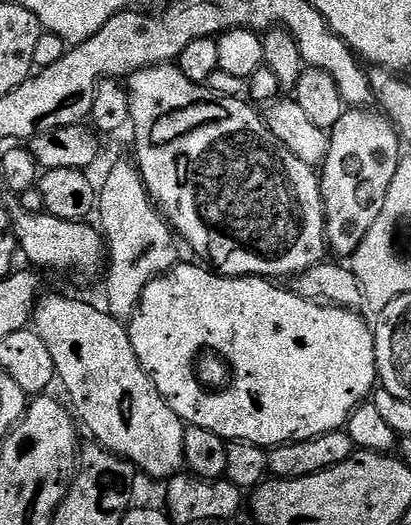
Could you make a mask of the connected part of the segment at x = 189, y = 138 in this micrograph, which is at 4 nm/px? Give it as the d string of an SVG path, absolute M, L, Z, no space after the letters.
M165 64L148 66L128 75L126 89L129 100L130 130L136 133L135 165L144 177L144 187L152 195L152 201L158 204L158 209L164 215L169 226L184 242L203 260L215 273L226 278L267 278L269 280L291 279L306 268L316 266L325 261L326 239L324 236L324 201L320 195L320 179L313 167L302 164L294 152L290 152L268 130L268 123L263 117L256 115L257 107L249 104L240 96L224 96L214 100L214 95L207 85L191 82L182 76L179 65Z

